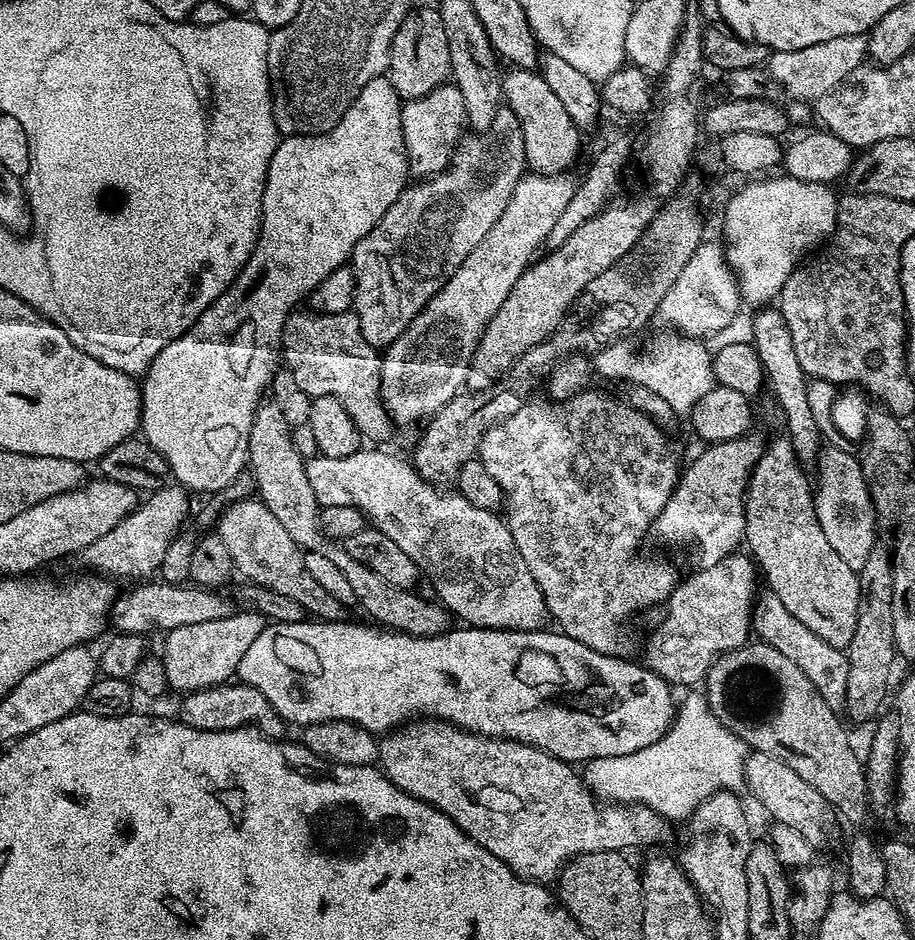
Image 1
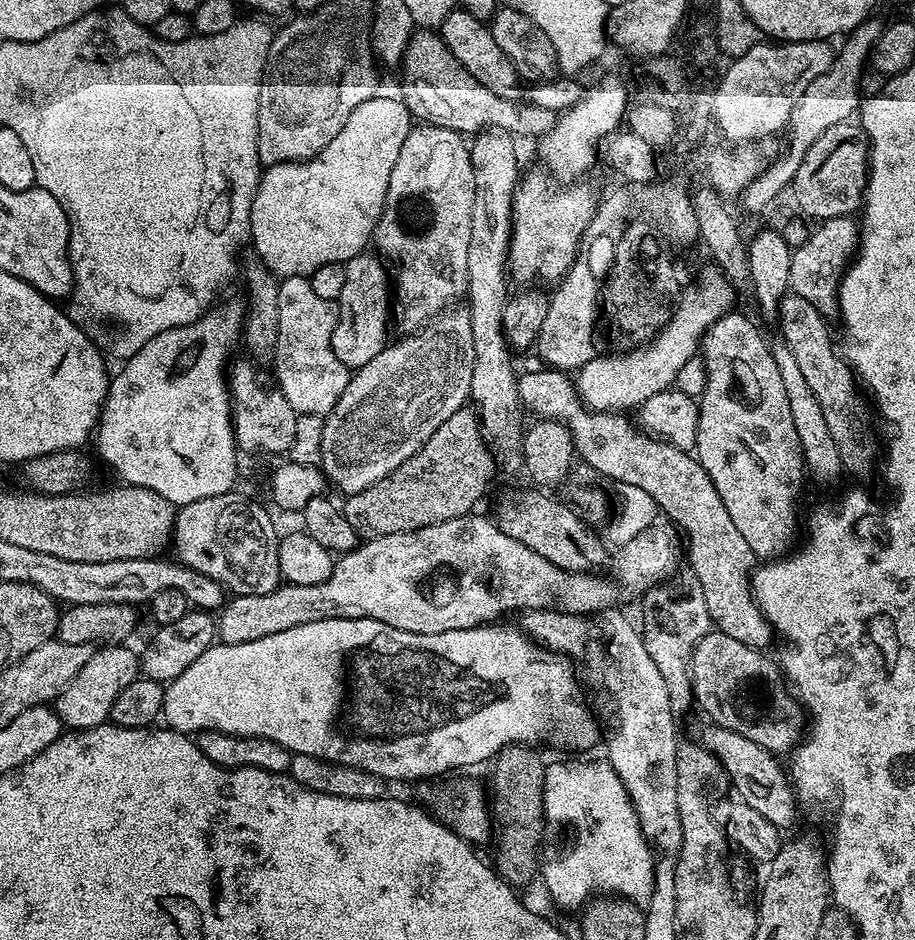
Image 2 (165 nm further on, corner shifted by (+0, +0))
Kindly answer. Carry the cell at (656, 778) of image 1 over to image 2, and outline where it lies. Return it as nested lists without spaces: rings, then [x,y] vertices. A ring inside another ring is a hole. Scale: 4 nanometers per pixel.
[[[607,759],[588,760],[585,764],[580,760],[549,763],[544,769],[544,814],[549,825],[569,824],[574,831],[580,832],[573,838],[572,848],[566,849],[557,860],[550,861],[542,868],[544,888],[558,907],[575,913],[583,909],[586,901],[595,892],[611,894],[641,906],[650,902],[650,894],[654,890],[657,857],[640,829],[638,814],[626,794],[626,786],[622,786],[622,778],[618,778]]]

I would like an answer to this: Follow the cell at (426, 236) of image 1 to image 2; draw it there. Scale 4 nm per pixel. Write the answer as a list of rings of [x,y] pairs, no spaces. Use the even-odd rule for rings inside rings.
[[[368,255],[355,256],[343,265],[346,282],[342,285],[342,294],[338,301],[332,349],[338,362],[342,362],[349,370],[366,366],[370,358],[374,358],[385,348],[389,339],[387,336],[388,324],[390,328],[390,272],[379,255]]]

